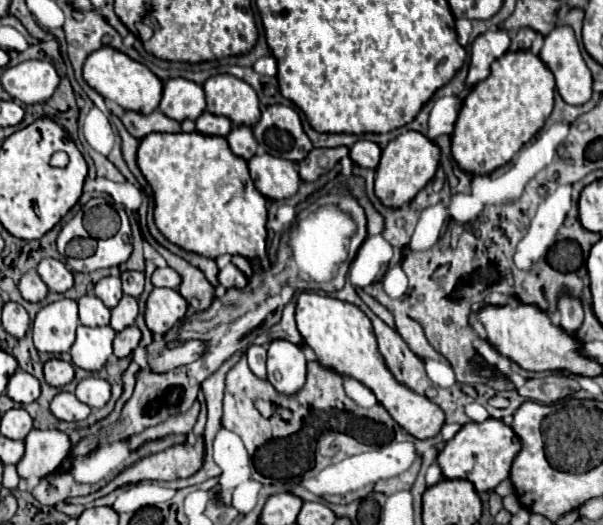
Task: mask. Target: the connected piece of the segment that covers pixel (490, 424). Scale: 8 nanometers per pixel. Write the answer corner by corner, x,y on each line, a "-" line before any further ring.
486,419
482,423
470,421
462,425
462,429
450,441
446,441
444,449
436,457
436,463
440,465
446,479
466,479
478,493
482,493
492,491
500,481
508,477
518,451
520,439
512,431
512,427
504,425
500,419

